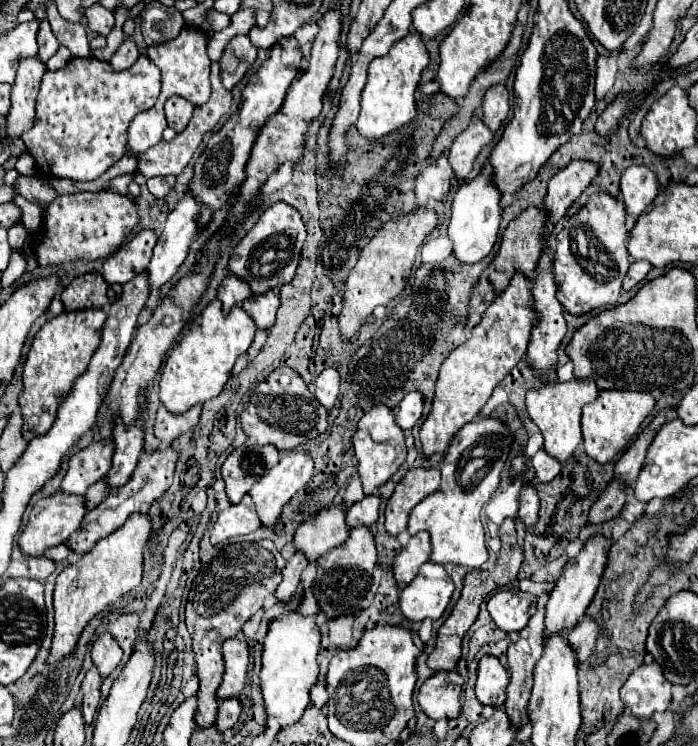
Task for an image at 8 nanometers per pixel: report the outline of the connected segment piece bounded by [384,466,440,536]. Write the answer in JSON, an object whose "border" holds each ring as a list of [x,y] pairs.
{"border":[[[430,466],[412,468],[404,474],[404,478],[396,484],[394,494],[386,504],[386,530],[392,536],[398,536],[406,524],[412,508],[426,498],[428,494],[436,492],[440,486],[440,470]]]}

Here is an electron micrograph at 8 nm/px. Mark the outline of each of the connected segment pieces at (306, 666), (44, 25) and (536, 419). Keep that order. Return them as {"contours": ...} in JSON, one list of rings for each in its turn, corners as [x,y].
{"contours":[[[[298,612],[280,616],[270,624],[262,646],[262,670],[260,670],[260,690],[264,698],[264,710],[274,716],[282,728],[292,726],[304,714],[310,698],[310,688],[318,680],[318,650],[320,632],[316,626],[316,616],[304,618]]],[[[40,20],[40,30],[38,30],[38,58],[42,62],[48,62],[58,50],[58,40],[48,24],[48,20]]],[[[570,380],[570,382],[558,382],[558,384],[546,384],[536,390],[530,390],[526,394],[526,408],[532,422],[540,428],[544,436],[544,450],[558,458],[560,462],[566,462],[572,458],[574,450],[582,442],[582,430],[580,430],[580,414],[582,406],[588,402],[594,402],[598,396],[598,388],[592,380]]]]}

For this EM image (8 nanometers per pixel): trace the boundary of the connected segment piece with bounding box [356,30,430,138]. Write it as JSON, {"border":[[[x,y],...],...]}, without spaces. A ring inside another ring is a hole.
{"border":[[[410,30],[408,36],[400,38],[392,50],[380,58],[374,58],[368,66],[368,82],[362,92],[362,110],[356,122],[356,128],[366,138],[380,138],[390,134],[392,130],[404,126],[416,116],[416,100],[414,92],[420,80],[422,70],[428,66],[428,50],[424,40],[416,30]]]}

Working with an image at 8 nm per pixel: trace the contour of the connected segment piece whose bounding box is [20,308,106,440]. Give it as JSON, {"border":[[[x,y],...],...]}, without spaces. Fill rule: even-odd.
{"border":[[[98,308],[62,312],[60,316],[48,320],[38,334],[34,336],[32,348],[24,362],[24,390],[20,396],[22,408],[22,436],[24,440],[32,440],[34,436],[46,434],[56,418],[56,408],[64,394],[72,388],[72,382],[86,370],[96,346],[100,344],[100,334],[104,326],[106,314]]]}

